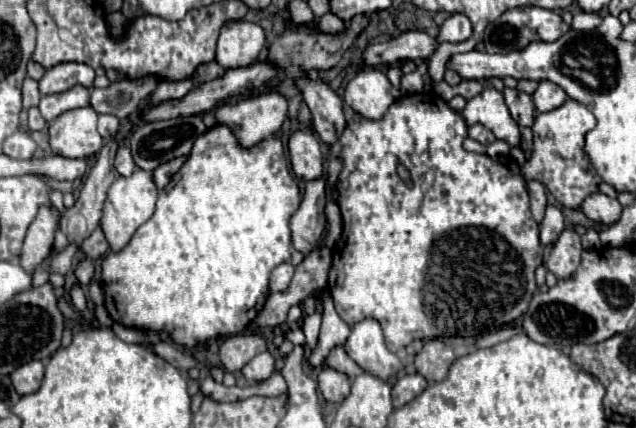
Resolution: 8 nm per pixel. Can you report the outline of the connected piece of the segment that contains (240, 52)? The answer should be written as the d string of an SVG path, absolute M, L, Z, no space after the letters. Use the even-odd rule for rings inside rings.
M246 20L226 22L220 30L216 62L226 70L238 66L250 66L252 62L256 62L264 44L266 34L258 24Z

